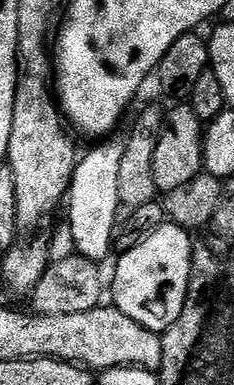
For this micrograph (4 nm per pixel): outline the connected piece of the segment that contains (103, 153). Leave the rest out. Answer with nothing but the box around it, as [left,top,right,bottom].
[66,138,124,261]

